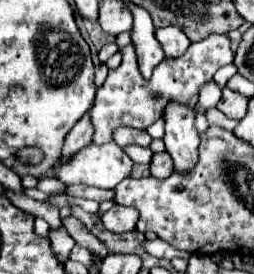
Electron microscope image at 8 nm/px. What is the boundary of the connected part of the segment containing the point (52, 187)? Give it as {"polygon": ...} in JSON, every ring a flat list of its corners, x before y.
{"polygon":[[42,178,42,180,38,180,38,190,42,190,42,192,48,192,48,194,60,194,60,192,64,192,64,184,62,182,58,182,56,178]]}

